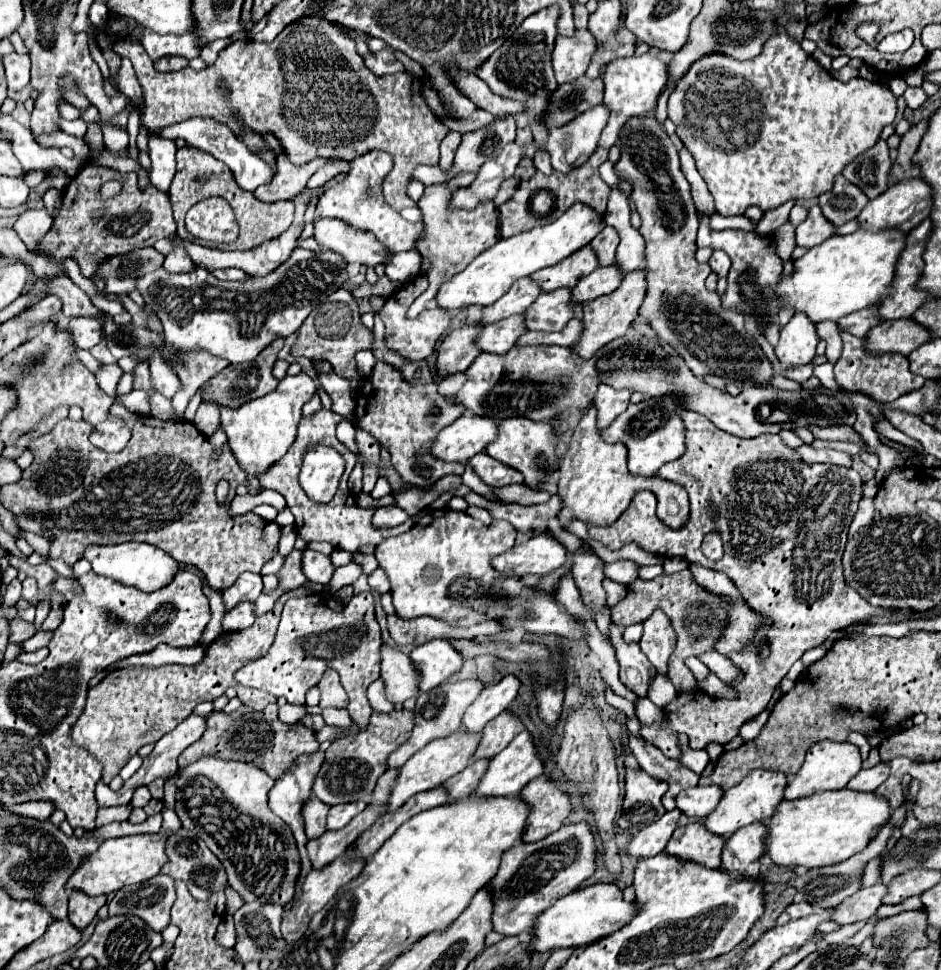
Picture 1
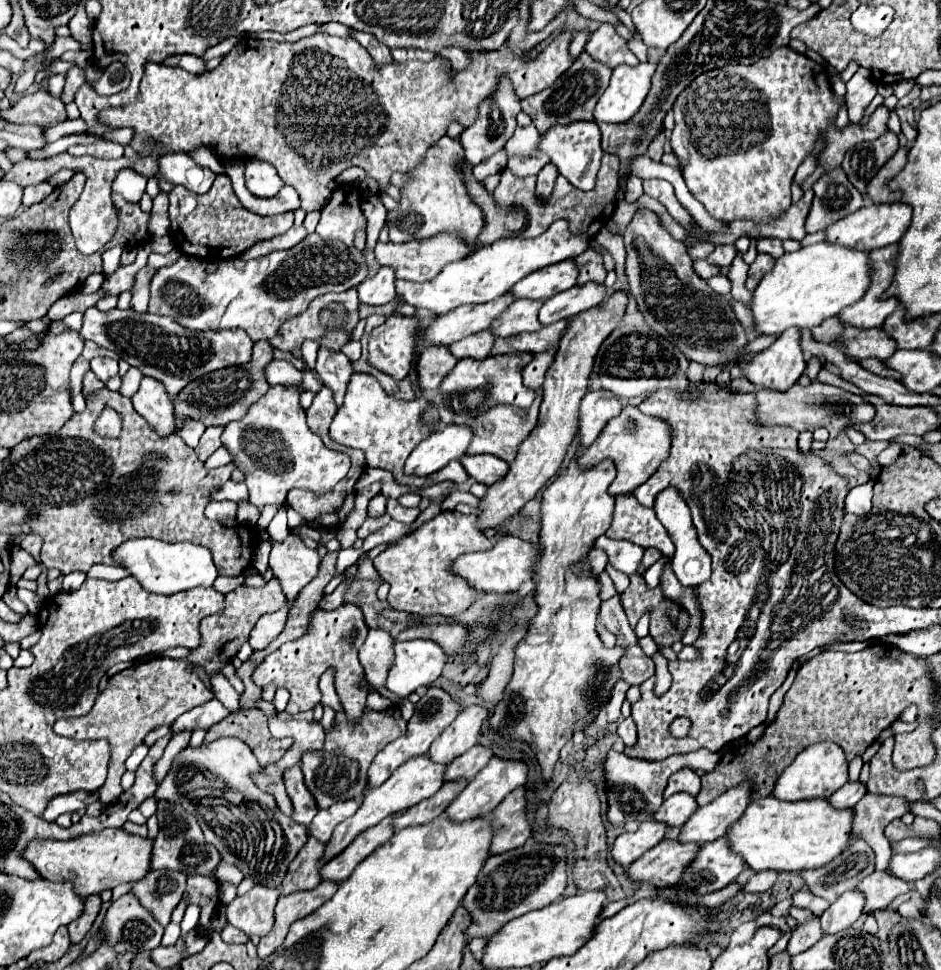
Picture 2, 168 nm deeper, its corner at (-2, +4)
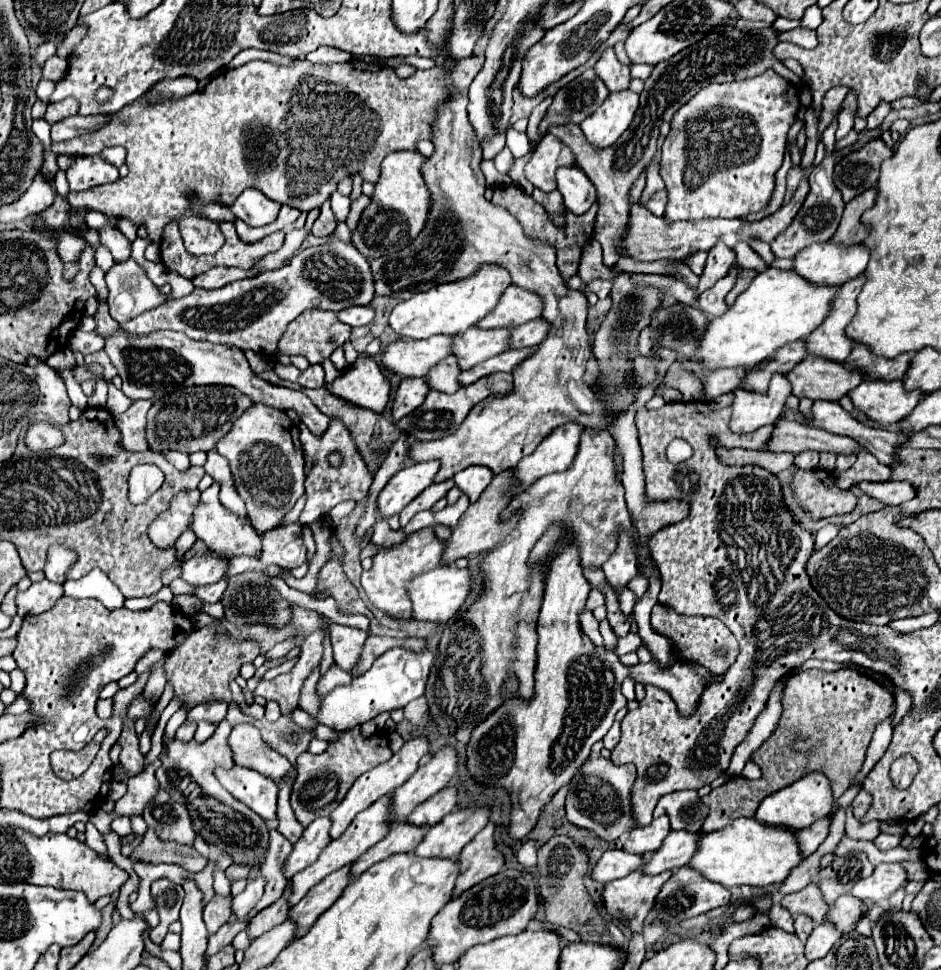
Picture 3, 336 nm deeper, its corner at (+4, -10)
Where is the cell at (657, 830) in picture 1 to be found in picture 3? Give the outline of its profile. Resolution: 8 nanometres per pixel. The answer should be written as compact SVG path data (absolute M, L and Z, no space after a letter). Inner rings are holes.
M612 848L612 850L606 850L602 854L596 868L592 870L592 878L596 882L608 884L612 880L628 876L634 870L640 870L642 864L644 864L644 856L624 852L622 848Z

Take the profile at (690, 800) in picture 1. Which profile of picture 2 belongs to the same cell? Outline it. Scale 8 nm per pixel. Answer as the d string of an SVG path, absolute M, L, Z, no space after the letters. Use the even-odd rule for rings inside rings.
M684 792L674 794L664 800L664 804L660 806L660 810L656 810L652 820L664 822L666 826L682 826L696 808L698 808L696 798L692 798L690 794L684 794Z

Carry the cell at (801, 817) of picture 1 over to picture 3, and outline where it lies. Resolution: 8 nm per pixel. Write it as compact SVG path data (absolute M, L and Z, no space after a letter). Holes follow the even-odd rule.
M738 818L722 830L704 834L690 866L702 872L708 880L724 884L726 888L744 884L764 888L770 884L782 884L800 862L804 862L804 856L798 848L798 836L794 830L762 824L756 818Z

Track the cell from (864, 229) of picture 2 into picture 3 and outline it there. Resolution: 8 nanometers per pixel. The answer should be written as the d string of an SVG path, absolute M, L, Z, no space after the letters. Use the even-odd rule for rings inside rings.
M834 240L812 244L794 258L794 270L814 282L844 284L862 274L870 260L866 244L834 244Z

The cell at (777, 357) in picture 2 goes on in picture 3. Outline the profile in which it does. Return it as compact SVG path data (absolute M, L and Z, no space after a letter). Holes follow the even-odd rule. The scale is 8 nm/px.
M774 374L766 392L744 388L734 390L736 398L732 402L730 428L734 428L734 432L746 434L760 426L776 424L790 394L790 382L786 380L786 374Z

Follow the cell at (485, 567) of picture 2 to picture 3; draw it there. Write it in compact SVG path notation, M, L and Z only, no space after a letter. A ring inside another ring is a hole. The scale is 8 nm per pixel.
M442 566L434 572L426 572L410 584L410 598L414 604L414 618L416 620L436 620L436 622L448 622L452 620L458 610L464 606L468 596L472 594L472 574L470 568L458 568L458 566Z

